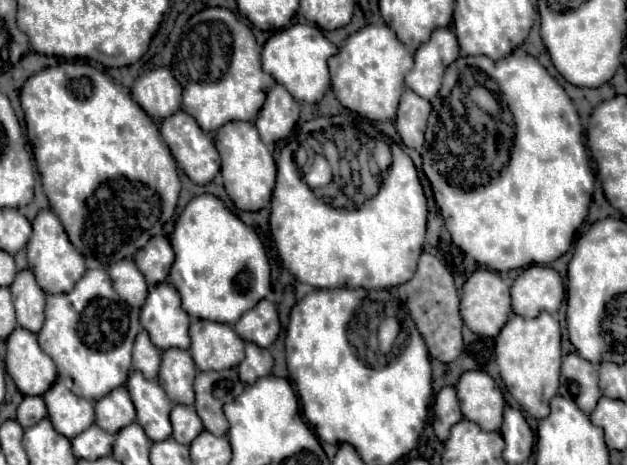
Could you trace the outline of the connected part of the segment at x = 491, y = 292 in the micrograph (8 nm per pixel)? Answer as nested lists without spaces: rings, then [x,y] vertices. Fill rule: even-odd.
[[[476,269],[462,285],[460,315],[464,319],[464,325],[480,337],[496,337],[500,333],[500,329],[504,327],[504,323],[508,321],[510,313],[512,313],[512,307],[510,307],[508,285],[494,271]]]

